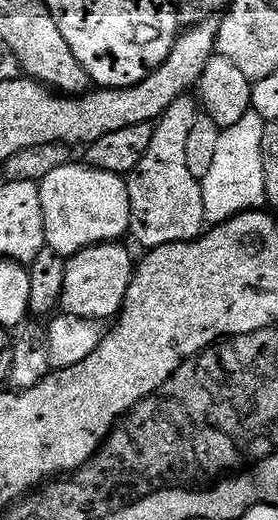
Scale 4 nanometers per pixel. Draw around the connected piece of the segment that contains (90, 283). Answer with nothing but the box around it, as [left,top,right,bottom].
[60,242,136,322]

